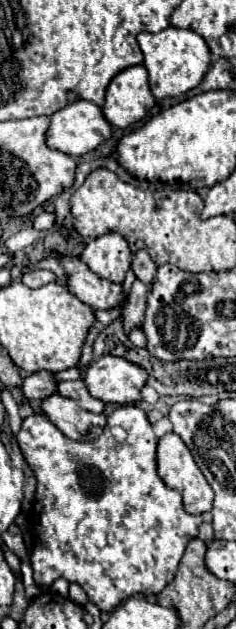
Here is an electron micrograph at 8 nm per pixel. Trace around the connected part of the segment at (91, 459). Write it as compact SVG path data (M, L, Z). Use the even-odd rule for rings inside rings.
M123 405L119 409L115 409L109 419L107 419L107 429L103 431L103 435L91 443L85 443L85 441L71 441L67 439L51 421L45 413L35 413L27 419L23 419L23 425L21 425L21 431L17 433L17 443L21 447L21 453L25 457L25 461L31 465L33 473L35 473L35 479L37 479L37 493L35 493L35 505L33 514L35 518L28 519L35 527L41 527L41 533L37 535L35 539L35 545L33 545L33 551L31 551L31 563L33 563L33 579L37 583L37 587L51 587L53 581L57 581L59 577L67 579L69 583L77 583L83 587L83 591L87 593L89 601L93 601L101 611L113 611L121 601L129 599L131 595L159 595L175 577L175 571L177 571L177 565L185 553L185 547L189 543L191 537L197 535L197 527L199 523L203 521L203 517L195 517L195 515L189 515L185 509L183 509L183 499L181 499L181 493L175 491L175 489L169 489L161 477L157 475L157 459L155 459L155 451L157 451L157 437L151 429L151 423L147 421L147 415L137 407L137 405ZM113 425L121 425L125 431L127 431L127 441L125 443L117 443L111 435L111 427Z

